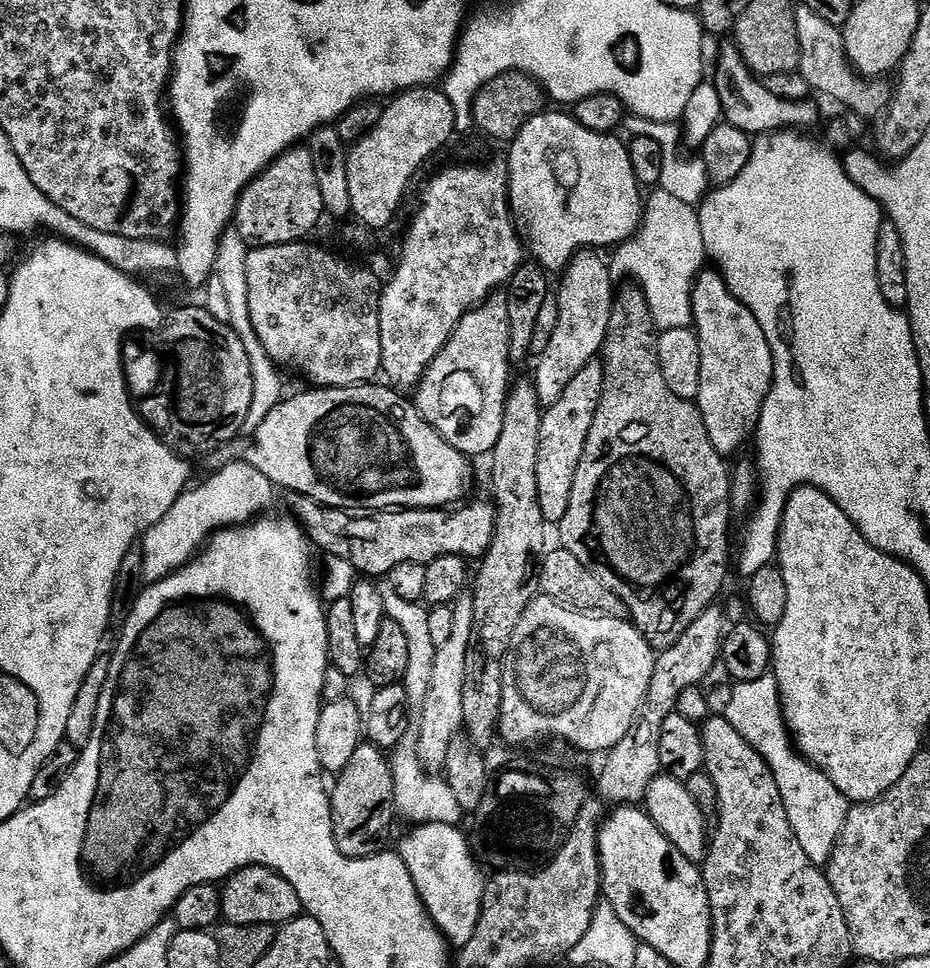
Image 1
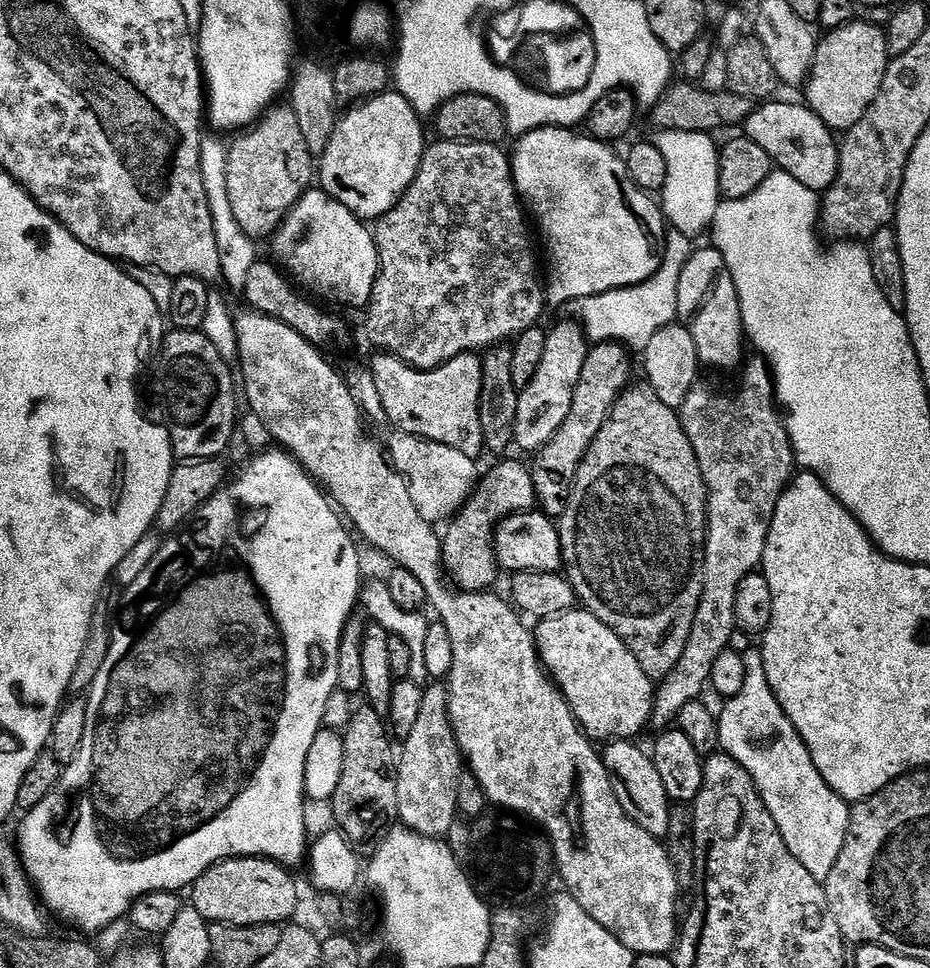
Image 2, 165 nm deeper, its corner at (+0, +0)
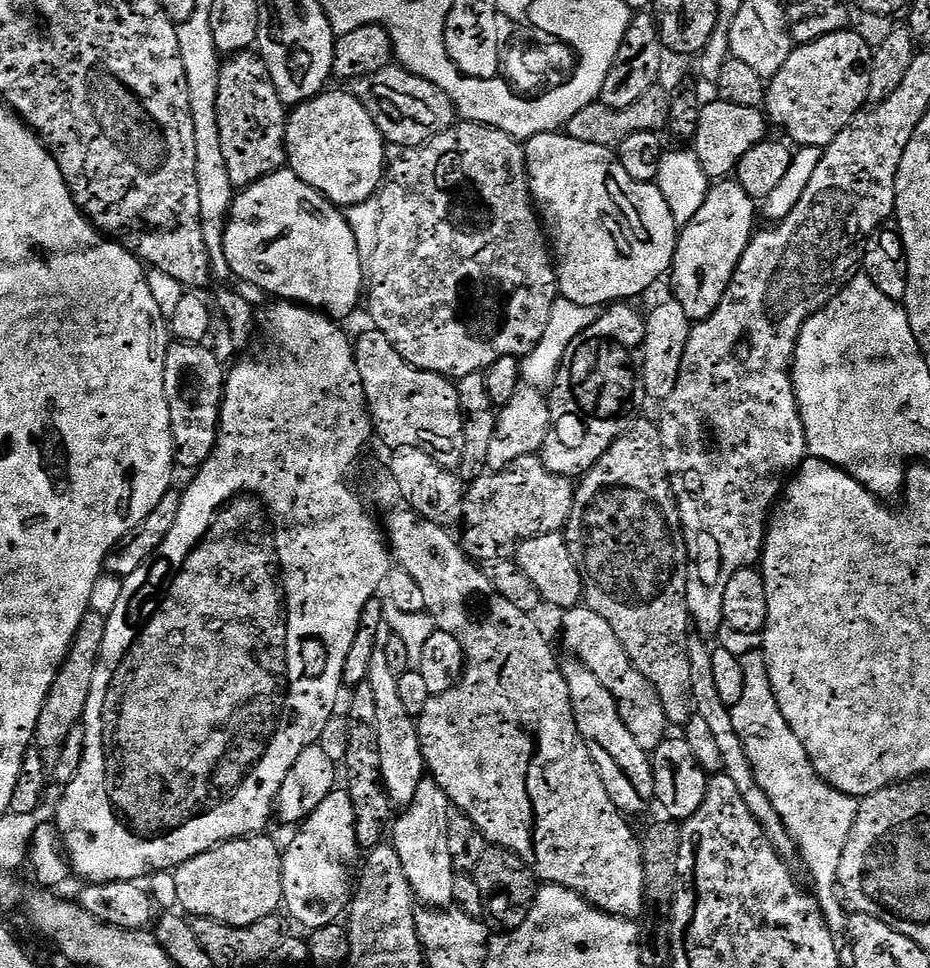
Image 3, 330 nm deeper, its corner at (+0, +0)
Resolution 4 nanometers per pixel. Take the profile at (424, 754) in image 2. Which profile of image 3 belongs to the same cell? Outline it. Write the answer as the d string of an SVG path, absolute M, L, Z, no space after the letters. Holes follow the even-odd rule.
M424 786L401 811L404 813L397 818L396 825L394 820L390 828L390 843L402 862L402 870L412 887L413 897L432 910L442 910L452 904L451 884L454 871L449 855L444 852L449 811L448 797L435 786Z

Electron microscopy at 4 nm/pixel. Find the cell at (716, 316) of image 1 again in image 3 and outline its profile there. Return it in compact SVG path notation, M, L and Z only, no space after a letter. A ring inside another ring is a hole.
M725 178L709 187L706 202L702 202L698 214L679 229L670 277L675 303L682 306L689 321L705 320L718 310L734 270L754 235L752 222L756 212L757 201L751 200L733 179Z

